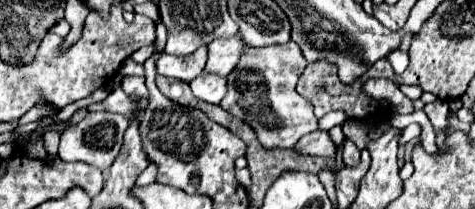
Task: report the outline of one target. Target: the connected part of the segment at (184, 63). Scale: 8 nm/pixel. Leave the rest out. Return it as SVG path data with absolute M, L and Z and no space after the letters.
M203 45L193 55L187 55L187 57L161 53L161 57L157 59L157 73L189 83L203 73L205 63L207 63L207 45Z

